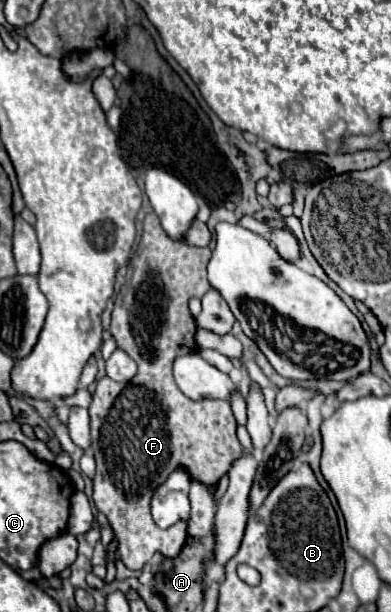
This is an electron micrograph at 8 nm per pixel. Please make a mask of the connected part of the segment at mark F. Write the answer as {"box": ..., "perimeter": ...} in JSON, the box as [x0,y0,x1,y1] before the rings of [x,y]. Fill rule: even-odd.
{"box":[88,213,244,571],"perimeter":[[[148,213],[144,217],[144,231],[142,231],[142,239],[138,243],[138,249],[134,253],[134,257],[130,259],[130,269],[126,273],[126,283],[122,285],[120,293],[116,295],[116,301],[114,301],[114,311],[112,311],[112,325],[110,325],[110,333],[112,337],[116,339],[116,345],[118,349],[126,351],[130,357],[134,357],[134,361],[138,363],[138,375],[130,381],[130,383],[118,383],[114,379],[108,379],[108,377],[102,377],[96,385],[96,391],[92,395],[92,403],[88,407],[90,411],[90,425],[92,425],[92,451],[94,451],[94,457],[96,457],[96,475],[94,475],[94,503],[98,507],[98,511],[102,511],[112,529],[114,529],[114,537],[116,541],[120,543],[118,547],[118,557],[124,561],[124,565],[128,569],[134,569],[134,571],[140,571],[152,557],[154,551],[160,551],[164,557],[176,557],[182,547],[184,547],[184,541],[188,537],[187,523],[178,522],[174,524],[170,529],[160,529],[154,521],[152,521],[152,515],[150,511],[150,497],[154,493],[154,487],[158,487],[162,481],[166,481],[166,477],[174,471],[174,467],[186,467],[186,471],[192,475],[192,479],[196,481],[202,481],[206,485],[216,485],[218,479],[228,471],[228,467],[232,467],[232,463],[236,459],[240,459],[240,455],[244,453],[242,451],[242,445],[236,437],[236,419],[232,415],[232,409],[230,409],[230,403],[228,401],[218,401],[218,399],[204,399],[204,401],[194,401],[194,399],[188,399],[176,385],[174,377],[172,377],[172,363],[176,357],[180,357],[180,351],[182,355],[188,355],[188,353],[194,353],[196,351],[196,321],[188,309],[188,301],[192,297],[198,297],[198,295],[204,295],[208,289],[210,289],[210,283],[208,283],[208,259],[212,257],[212,249],[198,249],[194,245],[188,245],[188,243],[174,243],[172,239],[168,239],[168,235],[162,231],[158,219],[154,213]]]}

